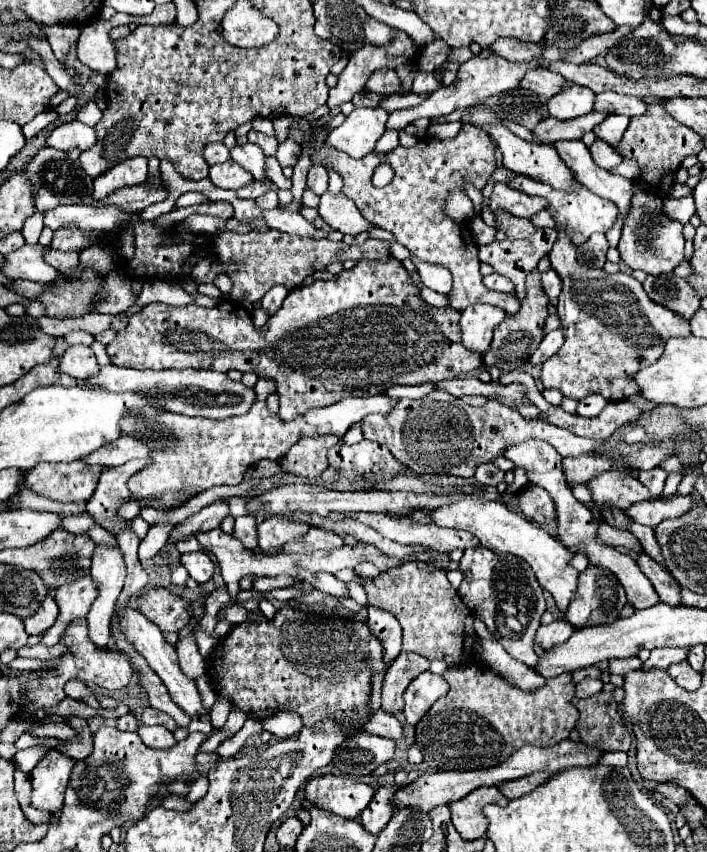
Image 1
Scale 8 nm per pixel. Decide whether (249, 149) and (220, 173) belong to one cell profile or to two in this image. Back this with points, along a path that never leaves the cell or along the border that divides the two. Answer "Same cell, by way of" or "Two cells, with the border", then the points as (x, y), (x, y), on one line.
Two cells, with the border (231, 158), (235, 160), (237, 164), (243, 166), (245, 170), (251, 172), (252, 177), (254, 179)

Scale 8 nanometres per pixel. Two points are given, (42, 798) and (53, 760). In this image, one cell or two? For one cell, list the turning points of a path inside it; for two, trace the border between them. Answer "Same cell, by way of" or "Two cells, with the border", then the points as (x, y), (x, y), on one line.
Same cell, by way of (48, 779)

